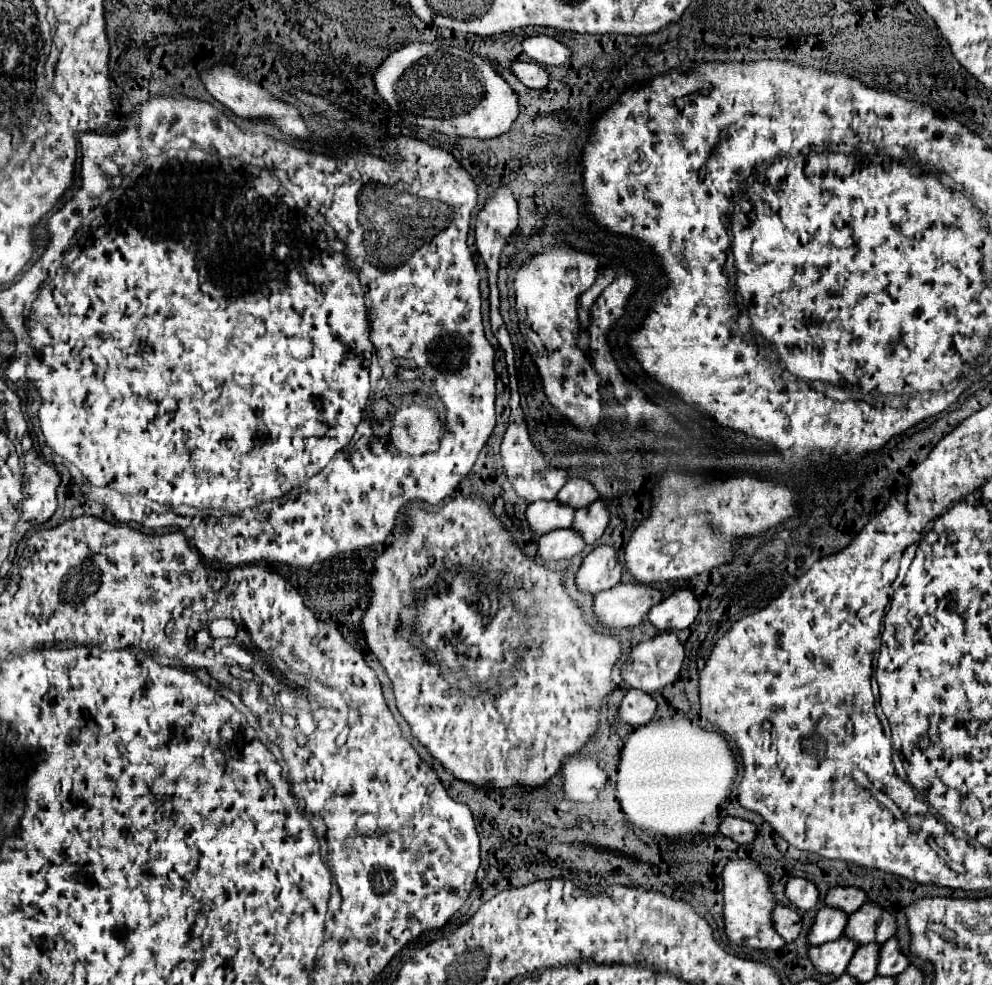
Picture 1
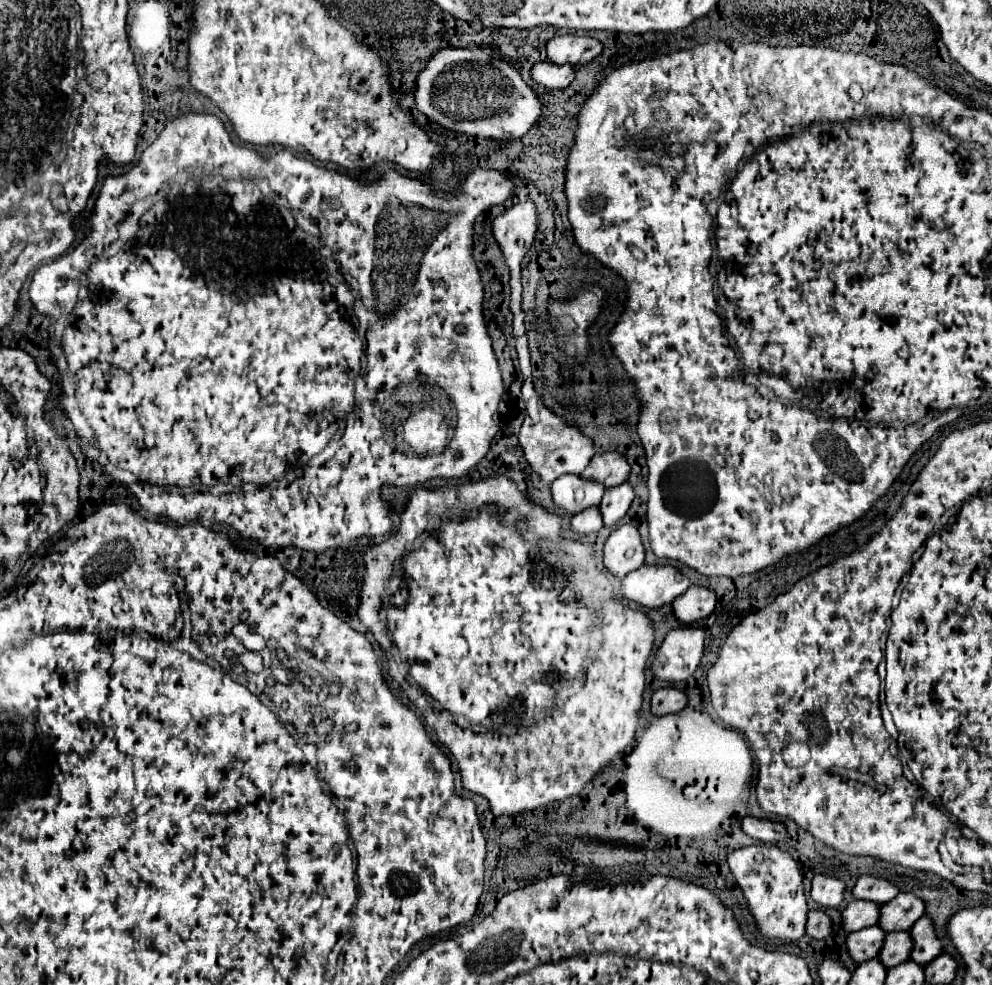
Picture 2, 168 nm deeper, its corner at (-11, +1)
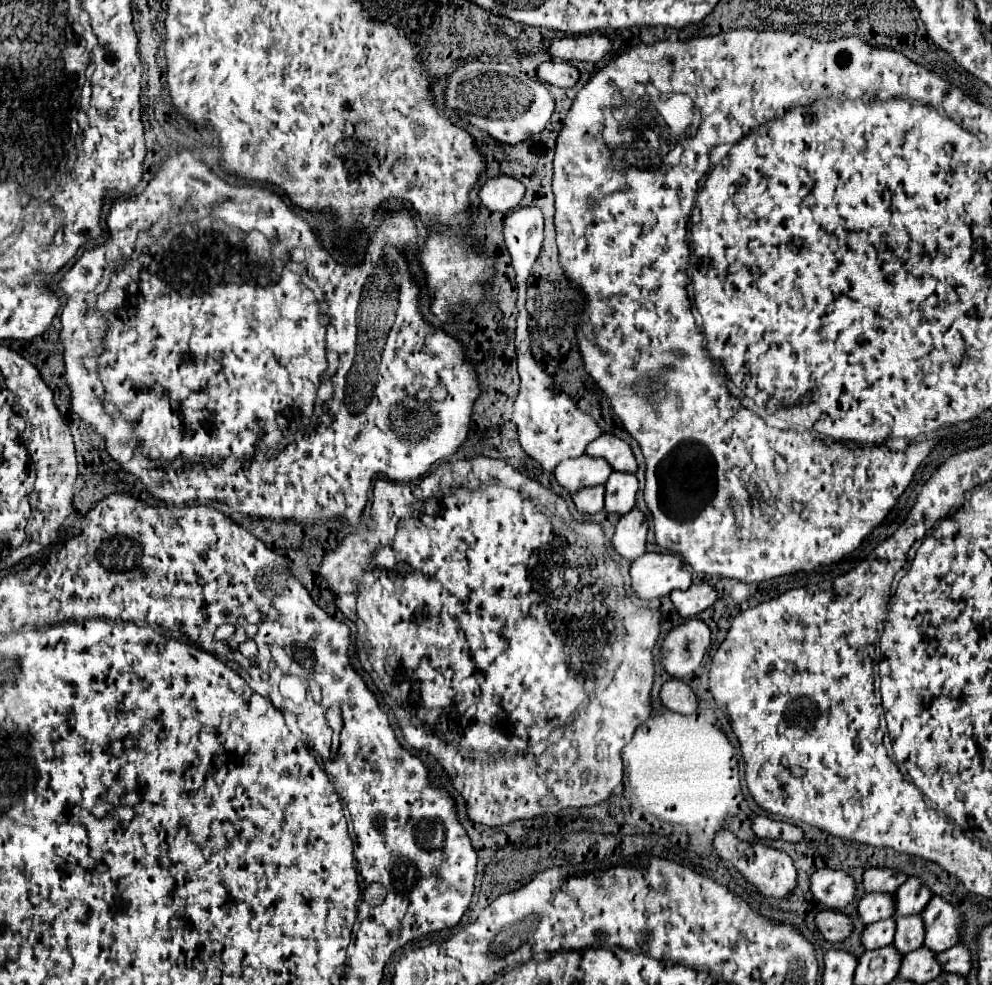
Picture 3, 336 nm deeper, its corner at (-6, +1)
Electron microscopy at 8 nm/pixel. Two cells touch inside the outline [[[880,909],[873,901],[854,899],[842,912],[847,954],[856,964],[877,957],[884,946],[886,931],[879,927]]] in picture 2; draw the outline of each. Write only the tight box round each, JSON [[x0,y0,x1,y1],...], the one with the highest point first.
[[841,900,881,935],[845,924,886,964]]

